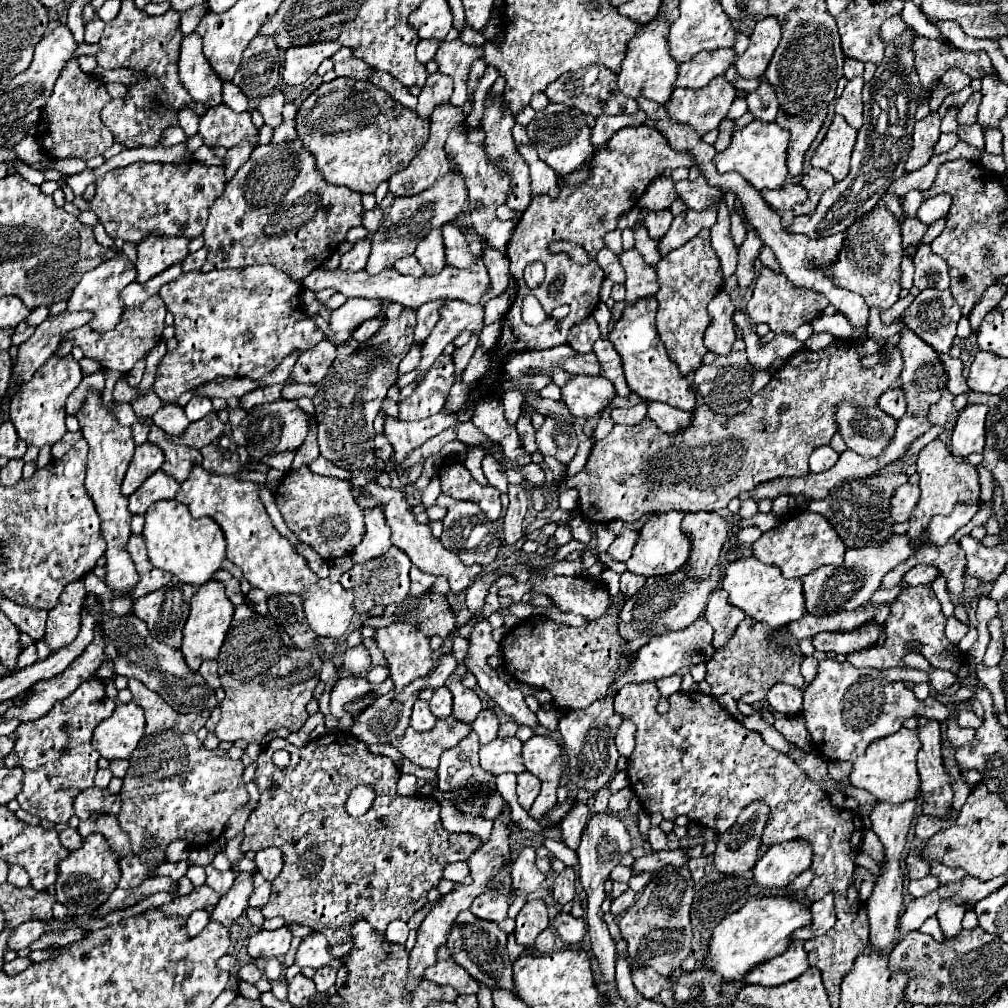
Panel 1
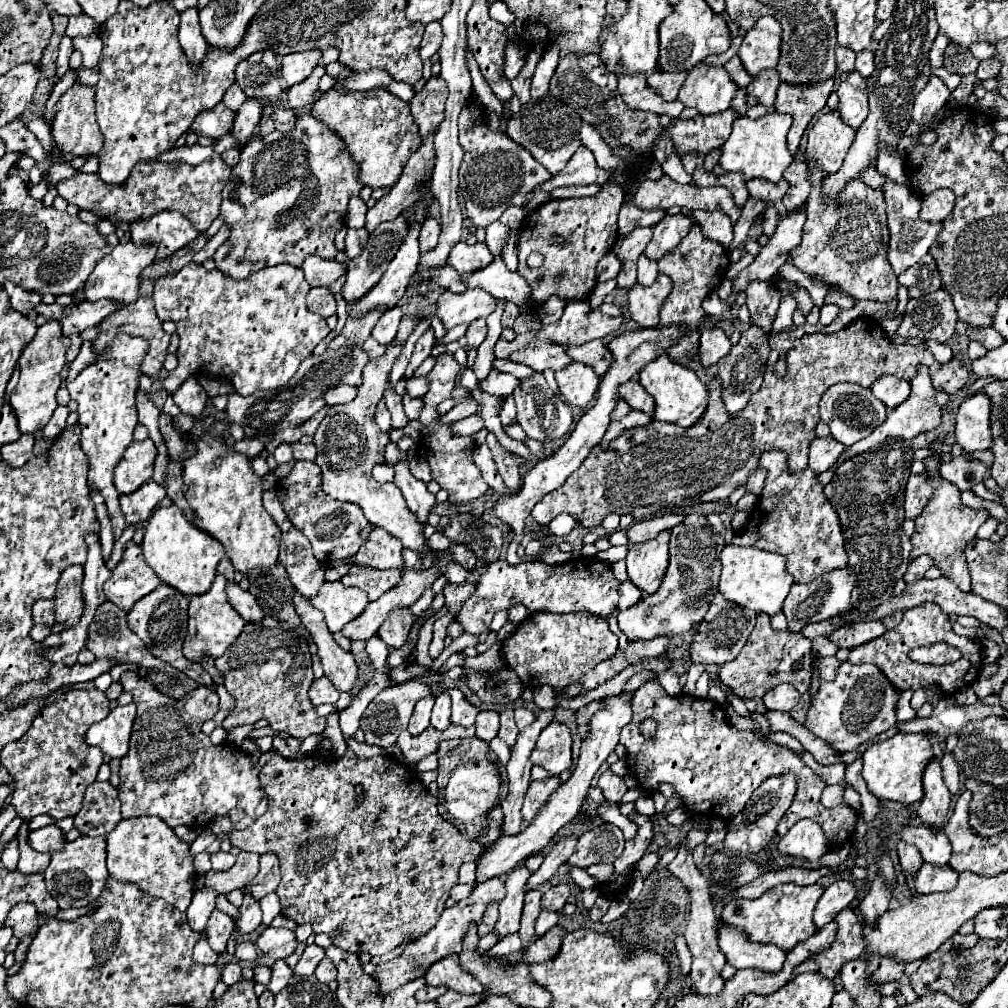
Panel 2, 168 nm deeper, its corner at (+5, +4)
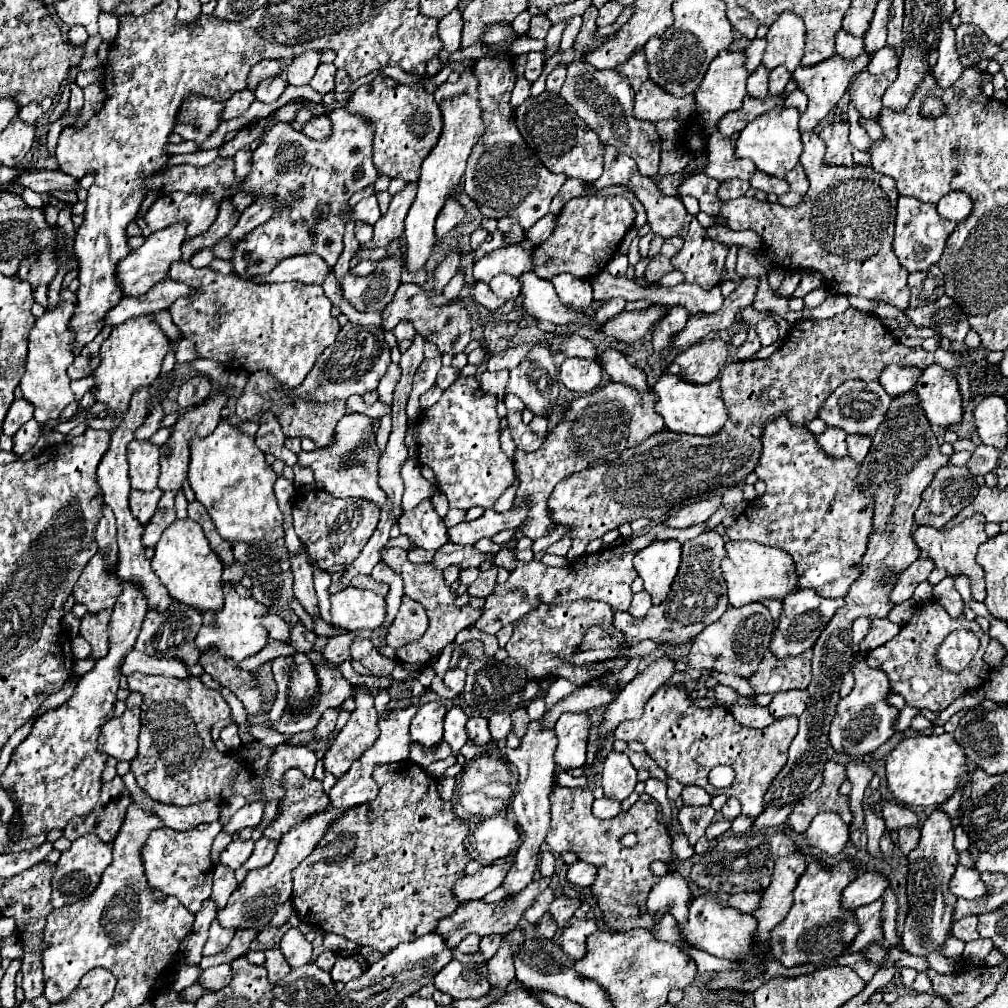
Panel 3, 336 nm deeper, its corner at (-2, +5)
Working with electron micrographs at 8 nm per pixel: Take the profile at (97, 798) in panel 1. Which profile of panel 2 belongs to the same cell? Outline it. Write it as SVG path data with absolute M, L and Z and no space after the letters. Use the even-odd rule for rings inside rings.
M108 781L92 783L84 791L82 809L74 817L74 827L90 837L108 835L122 819L118 791Z

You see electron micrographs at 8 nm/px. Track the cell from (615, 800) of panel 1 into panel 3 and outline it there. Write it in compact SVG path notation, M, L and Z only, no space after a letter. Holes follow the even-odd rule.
M611 750L603 762L601 784L603 784L607 798L621 802L635 790L637 770L633 768L633 764L629 762L629 758L625 754Z

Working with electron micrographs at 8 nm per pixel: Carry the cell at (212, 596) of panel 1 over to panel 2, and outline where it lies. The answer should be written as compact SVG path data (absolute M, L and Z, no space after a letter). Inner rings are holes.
M216 575L210 591L202 593L202 595L192 595L190 597L190 607L188 607L188 633L182 645L182 653L186 659L190 661L200 661L202 657L210 655L210 657L220 657L226 647L240 635L242 627L244 627L244 619L230 607L228 599L226 599L226 577L224 575Z

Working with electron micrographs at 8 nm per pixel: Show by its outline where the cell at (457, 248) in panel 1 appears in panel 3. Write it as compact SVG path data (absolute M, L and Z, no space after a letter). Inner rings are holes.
M507 246L493 250L489 256L481 258L473 264L471 272L475 280L491 282L493 276L507 272L513 276L521 276L525 272L533 270L533 252L535 248L521 248L521 246Z

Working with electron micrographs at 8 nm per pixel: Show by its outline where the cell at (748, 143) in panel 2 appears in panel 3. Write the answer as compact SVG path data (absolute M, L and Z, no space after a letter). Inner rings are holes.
M777 106L777 108L769 110L765 116L755 118L741 130L735 156L753 160L757 170L761 170L769 176L785 178L785 174L789 170L793 170L795 164L799 162L801 152L803 152L803 142L801 142L801 132L799 132L799 112L795 108Z

